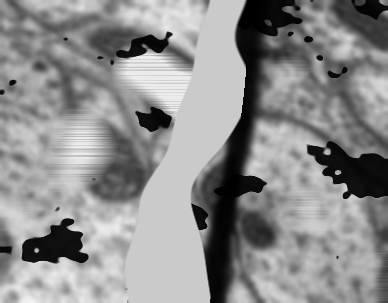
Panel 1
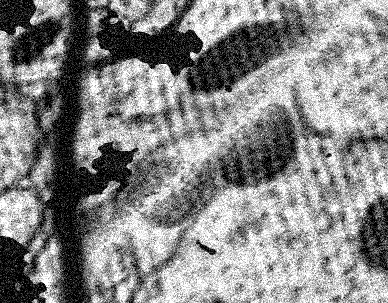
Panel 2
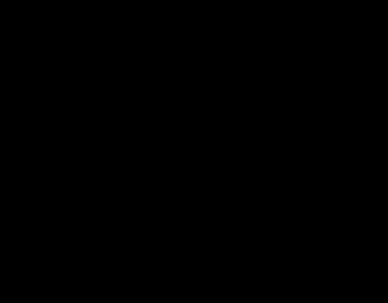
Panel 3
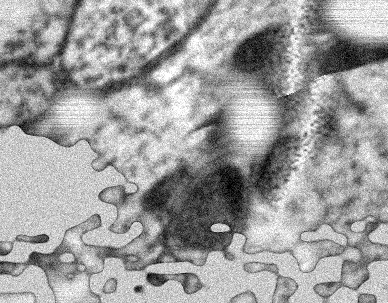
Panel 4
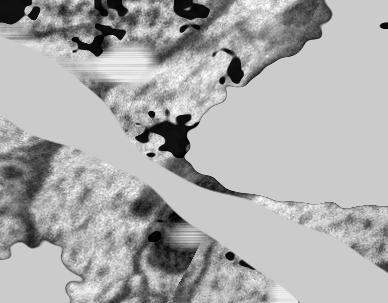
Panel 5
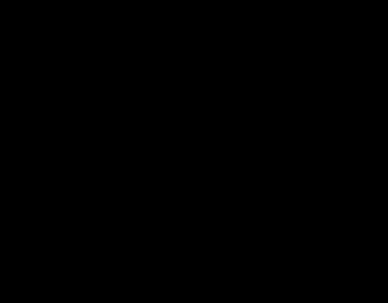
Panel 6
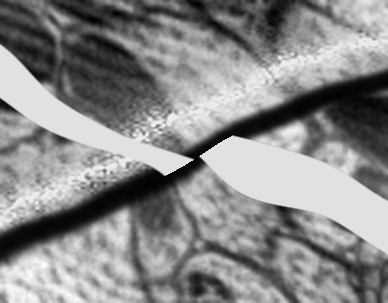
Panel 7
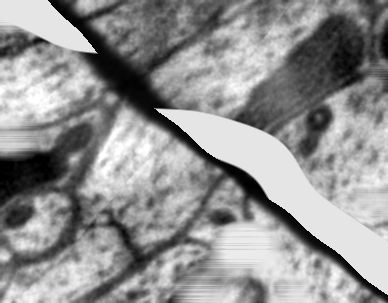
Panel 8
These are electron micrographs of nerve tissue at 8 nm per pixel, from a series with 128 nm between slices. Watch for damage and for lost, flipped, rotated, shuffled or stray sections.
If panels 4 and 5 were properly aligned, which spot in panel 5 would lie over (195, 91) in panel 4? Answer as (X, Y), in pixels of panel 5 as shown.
(219, 71)

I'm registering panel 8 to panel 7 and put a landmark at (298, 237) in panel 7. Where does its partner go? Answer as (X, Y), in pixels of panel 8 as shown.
(55, 246)

